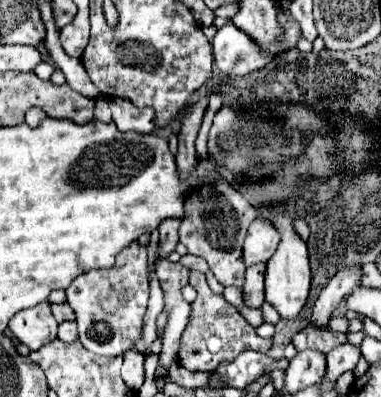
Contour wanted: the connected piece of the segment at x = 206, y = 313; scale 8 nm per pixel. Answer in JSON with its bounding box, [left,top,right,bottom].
[179,272,271,372]

